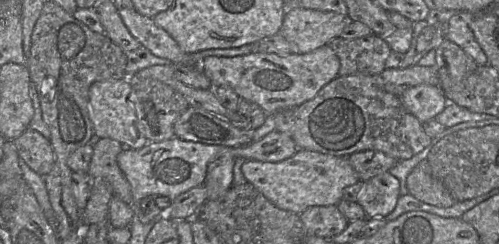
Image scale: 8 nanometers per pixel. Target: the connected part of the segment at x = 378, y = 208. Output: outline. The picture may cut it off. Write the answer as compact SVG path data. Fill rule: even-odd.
M385 172L363 182L357 203L368 218L384 218L395 209L399 197L399 180Z

